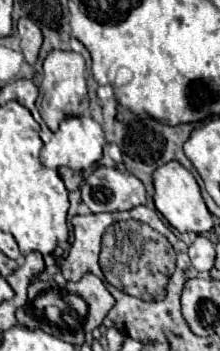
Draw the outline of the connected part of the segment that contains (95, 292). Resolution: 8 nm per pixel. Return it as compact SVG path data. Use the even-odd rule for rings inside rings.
M91 274L83 276L79 282L71 282L71 294L81 296L89 306L89 316L85 318L87 332L101 326L103 320L107 318L109 310L115 304L115 300L107 292L105 284L97 276L91 276Z

